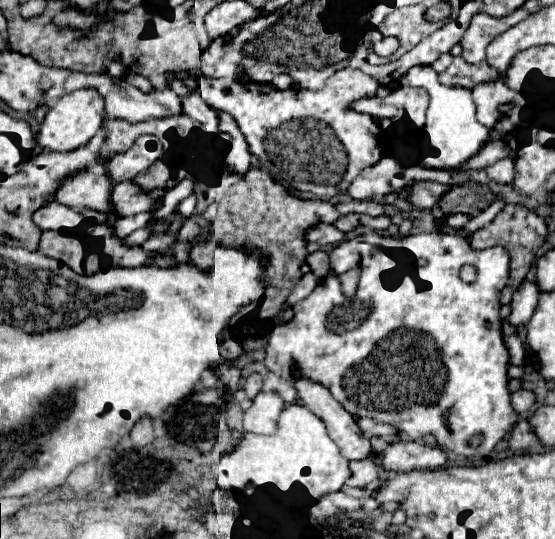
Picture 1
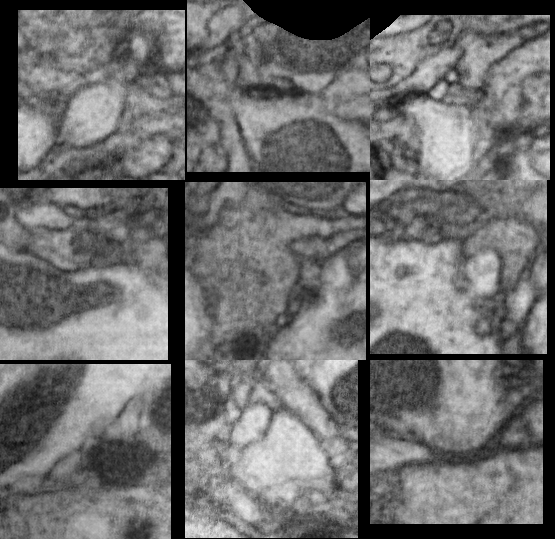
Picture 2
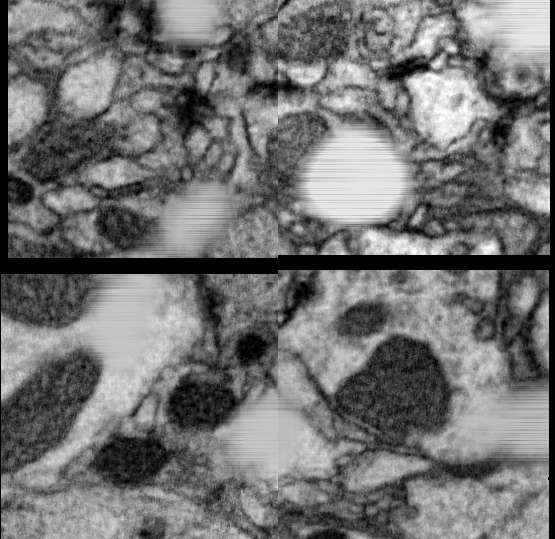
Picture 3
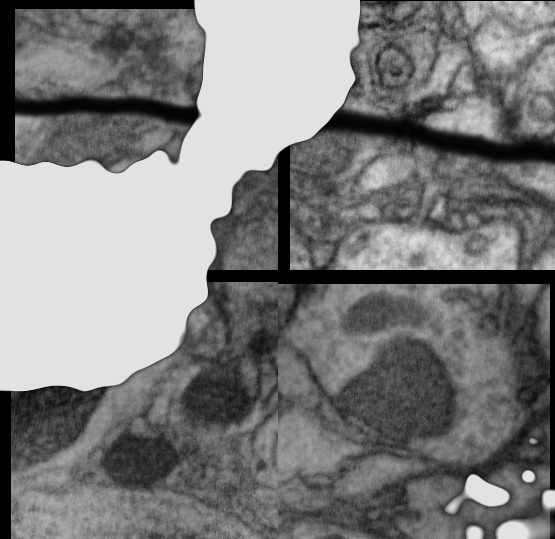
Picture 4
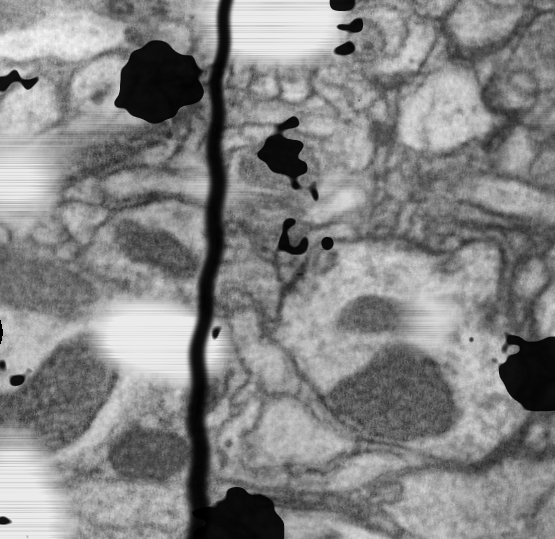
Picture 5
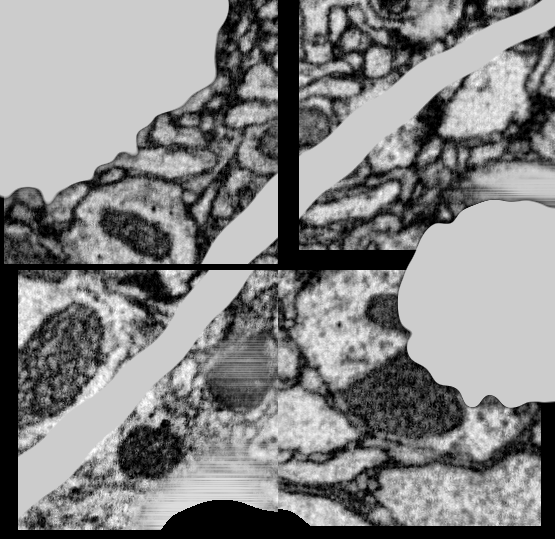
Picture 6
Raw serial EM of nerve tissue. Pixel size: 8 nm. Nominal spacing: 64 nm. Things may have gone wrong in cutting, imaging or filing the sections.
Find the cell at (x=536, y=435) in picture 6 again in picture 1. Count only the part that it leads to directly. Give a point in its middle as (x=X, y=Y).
(x=522, y=435)

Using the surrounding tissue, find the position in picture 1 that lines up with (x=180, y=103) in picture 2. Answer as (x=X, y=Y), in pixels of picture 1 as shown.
(x=163, y=107)

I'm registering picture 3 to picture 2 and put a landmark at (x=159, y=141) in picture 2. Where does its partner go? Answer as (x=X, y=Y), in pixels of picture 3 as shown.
(x=149, y=120)

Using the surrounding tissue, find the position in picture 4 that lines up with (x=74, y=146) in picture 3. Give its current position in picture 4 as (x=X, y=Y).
(x=82, y=149)

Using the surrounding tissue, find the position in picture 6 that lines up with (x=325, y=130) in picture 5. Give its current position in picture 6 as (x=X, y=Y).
(x=349, y=94)

